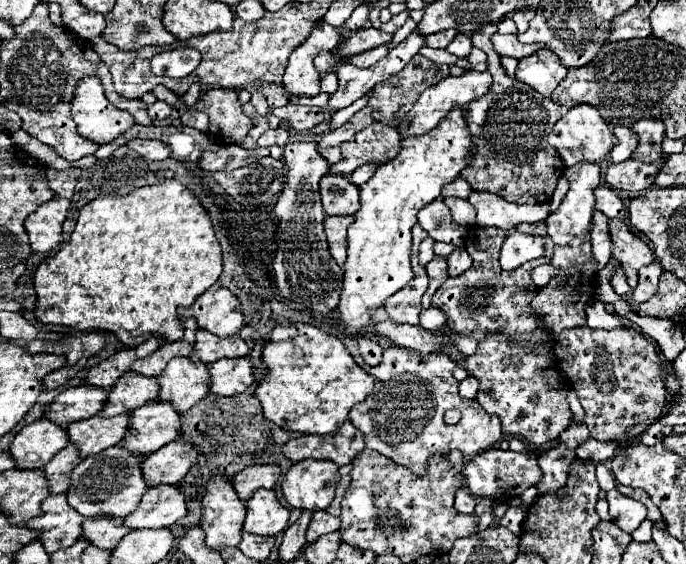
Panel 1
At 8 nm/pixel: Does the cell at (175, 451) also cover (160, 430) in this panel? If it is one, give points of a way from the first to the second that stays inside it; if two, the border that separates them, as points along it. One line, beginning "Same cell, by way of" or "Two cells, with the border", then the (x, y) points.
Two cells, with the border (144, 457), (153, 454), (162, 446), (178, 438)

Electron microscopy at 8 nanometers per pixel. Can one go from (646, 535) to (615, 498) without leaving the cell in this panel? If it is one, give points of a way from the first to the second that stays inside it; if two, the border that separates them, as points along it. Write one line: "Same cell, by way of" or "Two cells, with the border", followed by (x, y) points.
Two cells, with the border (632, 535), (640, 527), (640, 524), (642, 524), (642, 522), (646, 519)

